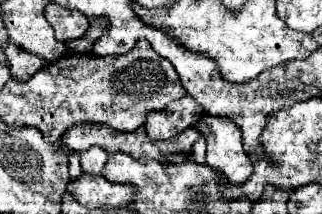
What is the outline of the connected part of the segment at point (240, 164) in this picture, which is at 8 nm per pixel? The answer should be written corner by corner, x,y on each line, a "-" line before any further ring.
202,114
194,128
206,138
208,166
220,168
232,184
246,182
252,174
252,162
242,148
242,132
236,122

